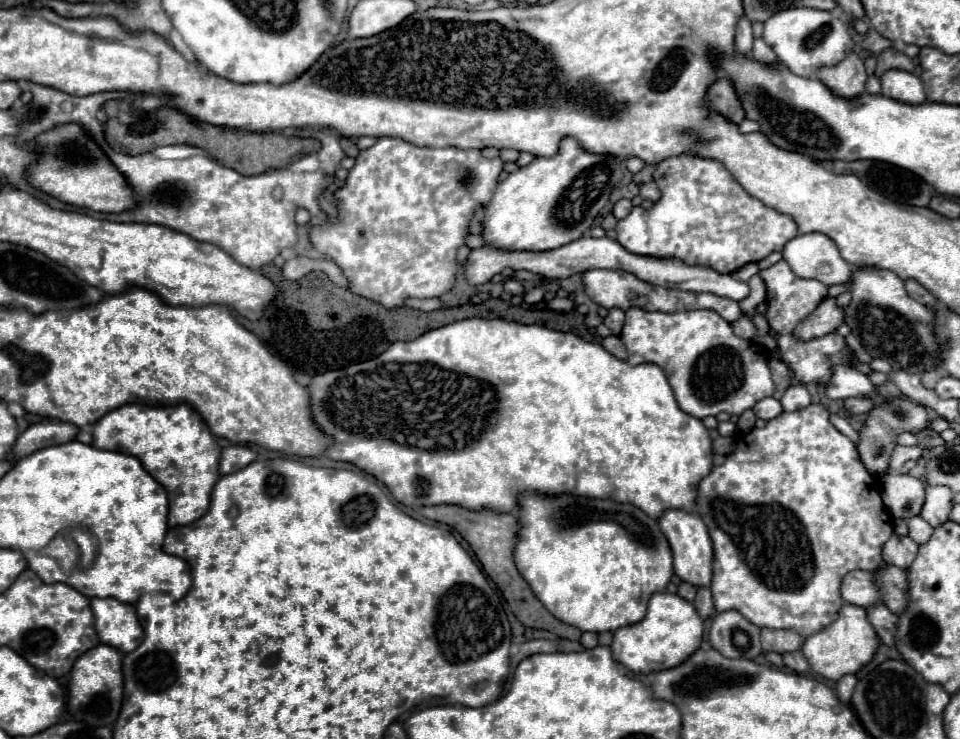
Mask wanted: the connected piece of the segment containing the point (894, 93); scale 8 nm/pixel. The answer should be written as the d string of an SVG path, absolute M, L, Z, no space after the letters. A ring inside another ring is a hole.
M887 70L881 76L881 94L895 100L905 100L907 104L925 102L925 90L921 80L915 74L903 70Z

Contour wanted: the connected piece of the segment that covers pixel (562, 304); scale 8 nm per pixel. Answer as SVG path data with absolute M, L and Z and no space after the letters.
M553 298L551 302L547 302L547 306L557 312L569 312L573 308L573 298Z

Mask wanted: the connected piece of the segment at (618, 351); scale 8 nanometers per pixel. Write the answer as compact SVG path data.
M607 336L607 338L603 338L603 348L609 354L613 354L613 356L617 356L621 360L627 358L627 350L625 350L625 346L623 346L623 342L621 342L619 336Z

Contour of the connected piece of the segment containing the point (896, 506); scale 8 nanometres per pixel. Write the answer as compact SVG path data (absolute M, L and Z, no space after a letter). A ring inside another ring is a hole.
M885 474L881 478L881 498L887 512L897 520L907 520L921 512L925 500L925 486L919 478L909 474Z

